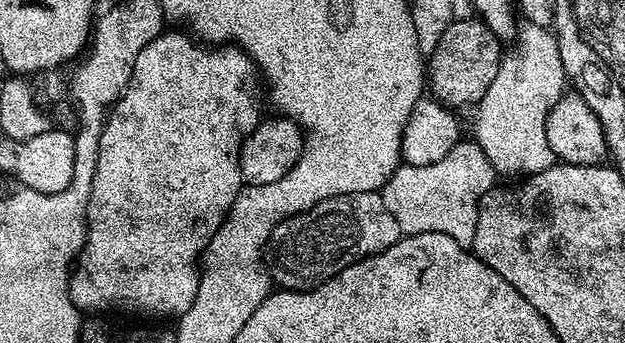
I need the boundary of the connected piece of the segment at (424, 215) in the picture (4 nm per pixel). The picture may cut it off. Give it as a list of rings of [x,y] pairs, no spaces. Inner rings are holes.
[[[486,158],[436,161],[436,165],[412,167],[399,165],[380,194],[388,213],[396,217],[403,236],[420,233],[444,233],[461,247],[469,248],[474,241],[474,226],[482,199],[495,186],[496,174]]]

